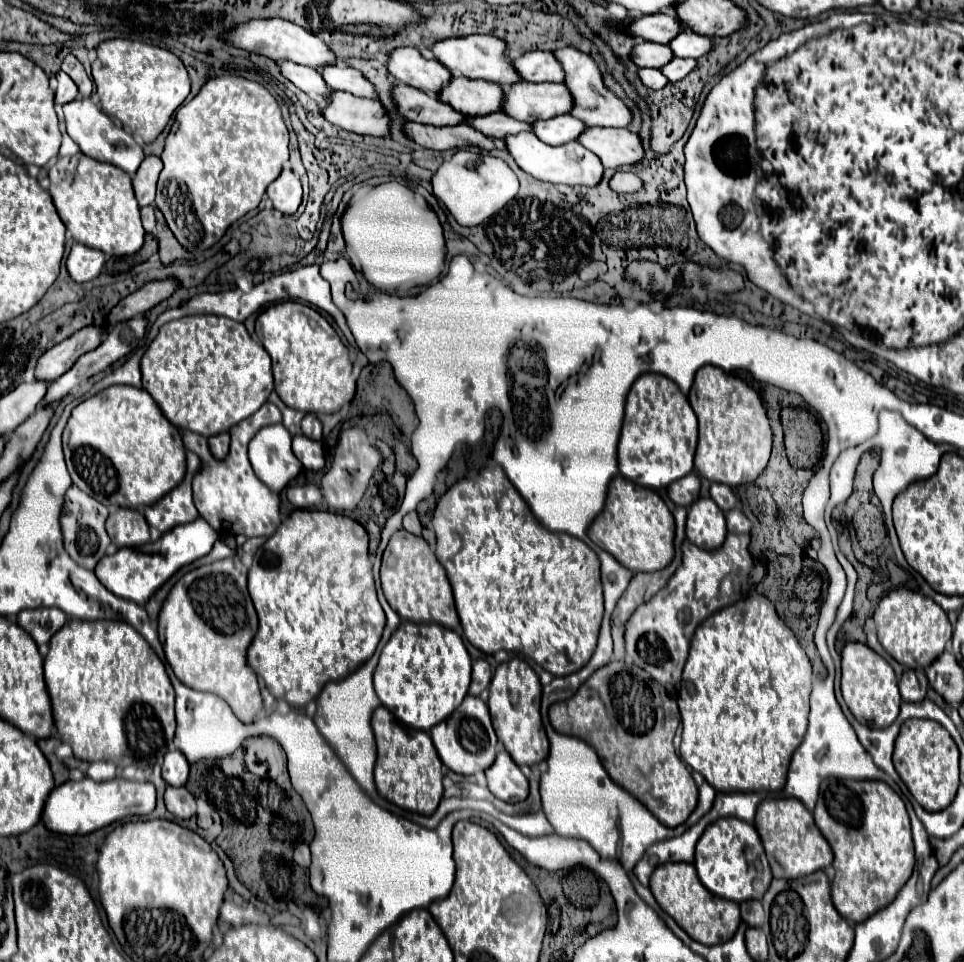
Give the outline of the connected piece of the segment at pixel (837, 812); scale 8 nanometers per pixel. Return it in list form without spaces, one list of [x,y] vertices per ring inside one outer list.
[[[829,777],[819,787],[819,799],[813,811],[815,825],[827,839],[833,849],[833,867],[835,879],[831,881],[831,899],[839,915],[853,919],[857,923],[865,921],[877,909],[889,905],[897,891],[905,885],[905,881],[913,873],[913,839],[911,839],[911,825],[905,803],[901,797],[883,781],[855,781],[855,779],[835,779]]]

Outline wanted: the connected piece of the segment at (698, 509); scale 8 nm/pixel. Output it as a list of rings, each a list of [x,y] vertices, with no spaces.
[[[699,497],[687,515],[687,539],[701,549],[717,549],[727,535],[725,515],[711,497]]]

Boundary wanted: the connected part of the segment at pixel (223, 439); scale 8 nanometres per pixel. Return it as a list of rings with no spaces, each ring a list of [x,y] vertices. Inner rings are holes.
[[[221,433],[209,439],[209,451],[211,451],[211,455],[213,455],[215,459],[219,459],[219,461],[227,457],[227,453],[229,453],[229,445],[229,433]]]

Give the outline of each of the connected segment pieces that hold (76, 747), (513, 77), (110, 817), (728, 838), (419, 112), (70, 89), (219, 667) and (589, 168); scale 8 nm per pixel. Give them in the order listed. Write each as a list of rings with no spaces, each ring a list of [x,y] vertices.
[[[73,619],[51,637],[43,665],[57,735],[71,745],[77,759],[87,763],[111,761],[117,767],[133,765],[137,769],[163,763],[163,755],[171,749],[175,735],[175,691],[163,661],[131,625],[121,621]]]
[[[467,35],[467,37],[451,37],[451,39],[443,39],[443,41],[435,41],[431,47],[431,53],[453,75],[485,79],[485,81],[499,83],[501,87],[507,87],[507,85],[513,85],[515,81],[519,81],[519,75],[515,73],[515,69],[511,69],[511,61],[505,55],[505,43],[491,35]]]
[[[83,777],[81,781],[65,781],[49,793],[45,803],[41,821],[53,833],[63,835],[87,835],[93,833],[117,819],[131,815],[149,815],[155,809],[157,791],[153,783],[139,783],[127,779],[111,779],[111,781],[93,781]]]
[[[721,817],[703,831],[695,847],[695,869],[701,883],[713,895],[737,903],[747,899],[761,899],[767,891],[767,885],[771,883],[769,863],[755,827],[737,817]]]
[[[395,83],[391,87],[391,97],[395,103],[395,109],[401,117],[415,123],[425,125],[461,125],[465,123],[465,115],[457,113],[449,105],[437,101],[433,95],[423,93],[421,89],[415,89],[411,85]]]
[[[59,71],[57,73],[57,91],[55,91],[55,103],[63,105],[63,103],[69,103],[77,97],[77,89],[75,89],[75,83],[71,81],[71,77],[67,77],[67,73]]]
[[[239,555],[183,575],[169,591],[159,621],[165,623],[163,651],[175,677],[195,691],[219,695],[239,721],[251,723],[257,711],[263,709],[257,675],[247,665],[245,657],[257,633],[257,613],[247,591],[247,567],[241,563]]]
[[[531,131],[507,135],[507,137],[503,137],[503,141],[507,145],[507,151],[519,165],[519,169],[533,175],[539,181],[563,183],[563,185],[597,185],[597,181],[603,175],[603,165],[601,165],[599,157],[595,157],[591,151],[583,149],[577,141],[569,141],[565,145],[551,147],[551,145],[543,143],[541,139],[537,139]]]

